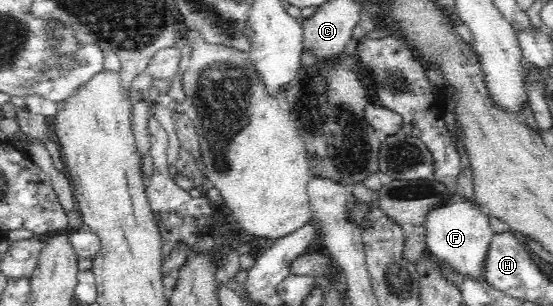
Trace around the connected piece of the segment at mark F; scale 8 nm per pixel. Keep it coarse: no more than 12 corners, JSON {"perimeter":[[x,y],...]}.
{"perimeter":[[457,195],[428,213],[427,250],[453,274],[487,282],[495,235]]}

